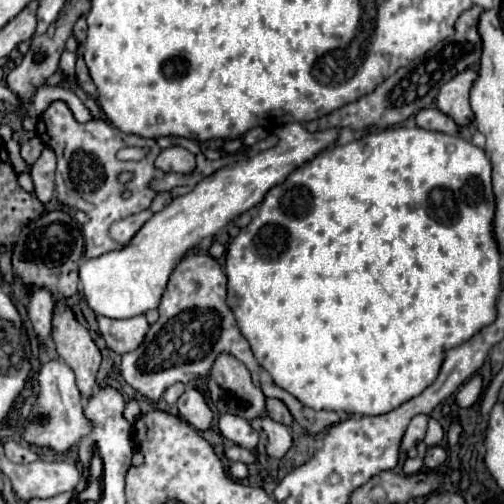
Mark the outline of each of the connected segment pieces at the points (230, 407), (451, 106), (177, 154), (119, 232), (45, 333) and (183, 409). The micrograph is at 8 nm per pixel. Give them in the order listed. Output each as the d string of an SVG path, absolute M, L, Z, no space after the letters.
M222 353L216 357L216 361L208 373L208 395L220 413L238 415L246 421L252 421L252 419L264 415L264 401L266 401L264 393L260 391L260 387L256 387L252 383L252 377L250 377L250 371L246 369L246 365L230 353Z
M466 69L460 75L452 77L438 93L436 105L438 109L452 117L460 127L468 127L474 119L474 113L468 103L468 93L472 89L472 83L476 81L478 73L474 69Z
M168 147L156 157L156 167L164 173L192 173L196 169L196 157L182 147Z
M146 209L146 211L140 211L138 215L130 215L130 217L122 219L122 221L118 221L118 223L114 223L114 225L110 227L112 239L116 239L116 241L122 243L122 245L128 245L128 243L132 241L132 237L140 231L140 227L142 227L152 215L154 215L154 213L152 213L150 209Z
M34 289L28 295L28 317L32 321L34 333L38 335L40 347L48 345L50 331L52 331L52 315L54 315L56 301L54 297L44 289Z
M196 389L184 391L184 395L178 399L176 407L178 407L178 415L180 415L184 421L188 421L190 425L194 425L198 431L210 429L212 411L208 409L204 397L202 397Z

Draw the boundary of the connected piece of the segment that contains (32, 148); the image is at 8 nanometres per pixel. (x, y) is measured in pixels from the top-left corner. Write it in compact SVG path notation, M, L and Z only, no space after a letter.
M32 137L30 141L26 141L26 143L22 145L20 153L22 153L22 159L26 161L28 167L32 167L32 165L36 163L36 159L38 159L40 153L42 153L42 149L44 149L44 145L42 145L42 141L40 141L38 137Z

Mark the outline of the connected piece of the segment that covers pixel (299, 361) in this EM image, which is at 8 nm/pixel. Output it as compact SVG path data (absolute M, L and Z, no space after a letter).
M392 127L382 131L368 133L362 138L353 140L348 145L338 145L338 147L334 147L330 151L320 153L314 161L310 161L310 163L302 165L300 169L296 169L294 173L290 173L288 179L282 185L276 185L274 189L270 189L266 193L264 201L258 207L258 215L244 229L240 229L240 233L228 245L228 253L226 253L228 299L226 299L226 303L234 311L236 323L240 327L242 335L246 337L246 341L250 341L250 347L252 347L254 357L270 373L270 377L274 379L274 383L278 387L282 387L284 391L288 391L290 395L294 395L306 407L312 407L316 411L318 409L346 411L348 415L384 415L384 413L400 407L408 399L420 395L420 391L424 391L428 387L428 383L432 383L432 379L436 377L436 367L440 367L440 359L444 359L444 351L448 351L448 347L456 347L460 343L466 343L472 335L476 335L482 327L486 327L488 323L492 323L492 319L496 319L496 297L500 293L500 251L498 251L498 245L496 245L494 235L492 235L494 193L492 193L490 173L492 173L490 159L484 155L482 149L478 149L476 145L473 145L466 139L450 137L450 135L436 133L436 131L424 131L420 127Z

